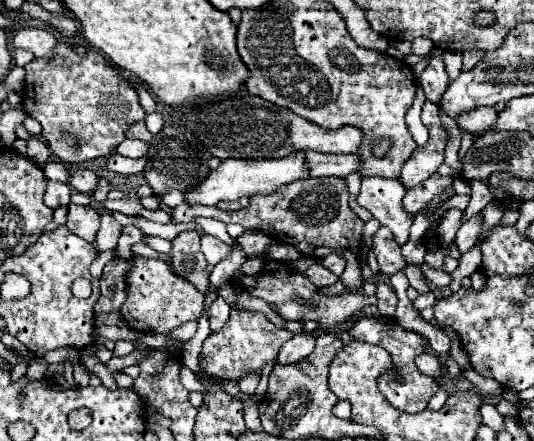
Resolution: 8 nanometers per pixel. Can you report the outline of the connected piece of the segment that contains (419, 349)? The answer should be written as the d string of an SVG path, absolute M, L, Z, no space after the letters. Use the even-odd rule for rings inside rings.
M379 315L379 317L357 319L353 323L353 327L349 329L349 335L357 341L379 345L379 347L387 349L387 353L391 355L391 361L395 365L377 377L377 387L391 401L393 407L397 407L405 413L419 413L419 411L427 409L429 399L439 391L439 381L435 377L423 375L415 365L415 357L425 351L425 339L419 333L405 331L401 325L397 325L397 321L393 317Z

